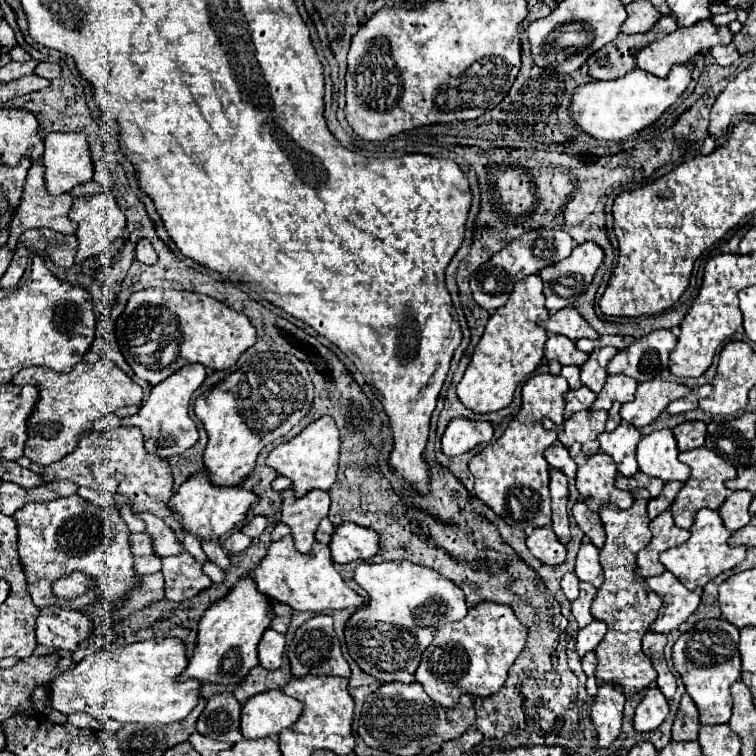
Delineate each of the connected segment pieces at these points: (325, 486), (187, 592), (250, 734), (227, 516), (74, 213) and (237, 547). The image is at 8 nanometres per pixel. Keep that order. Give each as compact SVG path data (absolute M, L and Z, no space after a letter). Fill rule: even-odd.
M321 417L307 425L299 435L295 435L291 441L277 445L269 457L267 465L275 469L279 475L289 477L293 481L295 497L303 497L305 493L313 489L329 491L329 487L335 481L337 475L337 459L339 459L339 429L333 421L333 417Z
M187 551L175 557L163 557L161 561L163 561L164 590L167 600L179 603L211 587L211 581L203 573L201 563L197 563Z
M281 689L259 693L259 695L251 697L241 709L241 733L243 733L245 739L277 737L283 729L291 727L299 719L301 711L303 711L303 703L299 703L297 699L291 699Z
M207 471L195 473L193 477L189 477L189 481L185 481L179 491L171 497L171 501L167 503L167 507L171 509L171 513L181 517L181 525L183 531L189 531L191 535L199 537L201 541L207 539L219 539L221 535L229 533L239 521L245 519L249 507L257 501L257 495L251 491L245 491L241 487L215 487L207 475Z
M99 193L99 195L91 195L91 197L77 197L73 201L73 207L69 211L69 219L77 221L77 231L75 237L79 241L77 247L77 255L75 255L75 263L79 265L81 261L85 261L87 257L93 255L101 255L105 253L105 249L117 239L117 235L121 233L121 229L125 227L127 219L121 213L121 209L117 207L117 201L109 195L109 193Z
M237 531L237 533L233 533L231 537L227 537L227 541L223 543L223 549L225 549L227 553L239 553L239 551L243 551L245 547L249 547L249 543L251 543L251 539L249 539L245 533Z

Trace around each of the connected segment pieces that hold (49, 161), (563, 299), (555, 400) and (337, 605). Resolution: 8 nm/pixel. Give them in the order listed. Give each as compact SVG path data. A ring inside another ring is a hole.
M49 133L45 135L45 151L41 157L45 165L45 185L47 193L61 195L69 193L73 187L83 185L93 179L93 167L89 159L89 145L85 133Z
M587 241L583 245L577 245L567 259L541 269L539 277L543 279L547 311L553 313L557 309L571 307L591 285L593 275L601 263L601 247Z
M533 375L523 385L523 405L517 417L495 443L487 445L469 461L469 469L475 477L475 497L493 509L507 525L527 531L551 523L549 465L543 451L557 439L557 433L545 431L541 421L551 419L555 425L563 423L567 391L567 379L561 375Z
M291 537L273 541L267 549L267 555L253 569L251 577L257 583L259 593L263 593L273 601L285 603L295 611L323 613L327 609L345 609L363 605L363 597L357 595L353 589L349 589L347 583L341 579L341 575L335 571L333 561L329 557L329 547L323 543L317 543L311 549L311 553L303 555L293 547Z

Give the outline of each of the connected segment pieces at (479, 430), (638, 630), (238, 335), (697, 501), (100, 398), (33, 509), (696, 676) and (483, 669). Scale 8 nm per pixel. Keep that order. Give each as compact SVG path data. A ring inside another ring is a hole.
M463 417L453 419L441 439L441 451L447 457L455 457L471 451L481 443L489 443L493 437L493 425L489 421L469 421Z
M641 489L635 495L633 505L625 511L611 503L601 505L599 509L599 517L607 533L605 547L601 549L601 567L603 567L605 581L593 599L591 615L607 625L607 635L595 649L595 655L597 655L595 677L603 683L617 685L627 695L645 691L649 683L655 681L657 677L649 657L641 651L641 639L647 633L649 625L657 619L661 601L653 591L647 591L645 579L635 575L637 553L645 549L647 543L651 541L647 501L649 501L649 493Z
M143 289L133 293L117 319L115 331L125 361L131 365L133 373L149 385L165 381L189 363L201 363L209 369L225 371L257 341L255 327L243 313L233 311L213 297L175 289ZM145 343L153 345L139 357L137 347Z
M699 447L699 449L691 449L691 451L683 451L679 455L679 461L689 465L691 467L691 477L685 481L683 489L679 491L679 495L675 497L673 505L671 505L671 513L673 513L673 519L675 519L675 525L681 527L681 529L691 529L693 525L693 519L695 519L695 513L703 507L707 509L719 509L721 503L725 501L727 497L727 487L723 485L727 479L733 479L737 475L735 467L729 465L727 461L721 461L721 457L717 457L713 451L705 449L705 447Z
M107 359L97 363L77 363L69 373L55 373L45 367L21 369L13 379L13 385L35 385L39 389L39 399L33 415L27 421L27 443L25 457L39 465L51 465L65 455L73 453L81 435L93 429L93 423L105 415L115 413L119 407L139 405L143 399L141 387L125 375L117 365Z
M69 495L47 503L29 503L13 513L13 519L19 533L17 553L27 579L27 591L39 609L59 605L65 609L83 611L99 597L107 597L119 605L131 591L137 573L133 571L133 555L127 541L129 531L117 509L101 509L87 503L79 495ZM73 571L95 579L97 585L75 599L57 597L51 591L51 585L57 579L71 575Z
M703 619L685 631L671 649L673 667L681 675L687 693L699 709L701 725L719 725L731 719L731 691L729 687L741 675L741 657L739 657L739 629L725 619Z
M483 601L469 609L465 619L447 623L435 633L433 643L423 653L415 679L423 685L427 695L443 707L457 705L461 695L489 697L503 687L507 671L523 651L525 641L527 627L515 617L509 605Z

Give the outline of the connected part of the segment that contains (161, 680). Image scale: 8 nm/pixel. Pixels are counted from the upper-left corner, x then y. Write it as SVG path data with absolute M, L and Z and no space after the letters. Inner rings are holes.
M147 639L133 645L119 647L115 651L97 651L81 659L73 669L63 671L55 681L51 681L51 709L71 715L87 713L97 721L115 719L121 723L149 723L149 725L167 725L185 719L197 705L199 699L199 681L175 681L185 669L185 645L179 639Z

